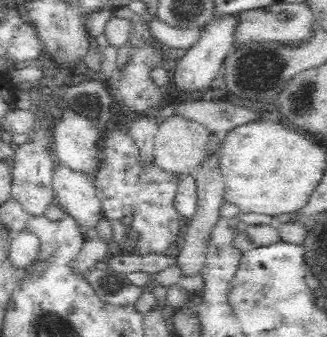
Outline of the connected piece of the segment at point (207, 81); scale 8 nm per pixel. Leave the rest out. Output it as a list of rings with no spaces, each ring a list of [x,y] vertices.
[[[235,17],[223,19],[212,19],[204,26],[204,32],[199,41],[187,50],[183,57],[177,59],[175,67],[172,69],[170,81],[175,85],[177,91],[181,93],[193,93],[194,91],[205,90],[220,78],[224,67],[224,59],[231,51],[231,39],[233,39],[233,27],[235,27]]]

